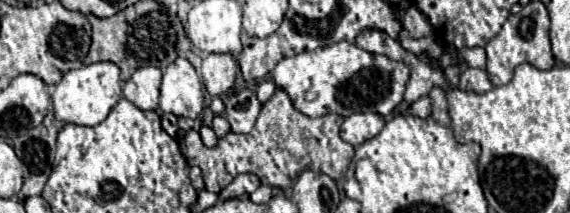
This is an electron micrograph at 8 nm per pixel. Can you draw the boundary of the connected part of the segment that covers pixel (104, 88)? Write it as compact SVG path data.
M96 62L90 66L82 66L78 70L66 72L60 84L56 84L52 92L54 102L54 116L62 122L72 122L80 126L96 126L100 124L110 110L120 100L120 68L114 62Z

